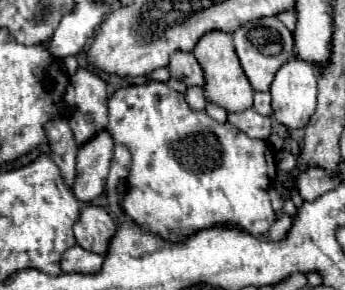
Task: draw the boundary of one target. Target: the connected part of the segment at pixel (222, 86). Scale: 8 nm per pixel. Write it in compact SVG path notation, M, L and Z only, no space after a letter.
M209 31L205 33L195 49L193 55L197 57L199 65L205 71L205 95L211 103L217 103L221 107L225 107L227 111L245 111L253 105L253 89L251 83L247 81L247 75L243 73L243 67L239 65L239 57L235 57L235 45L231 41L231 33L223 33L223 31Z

